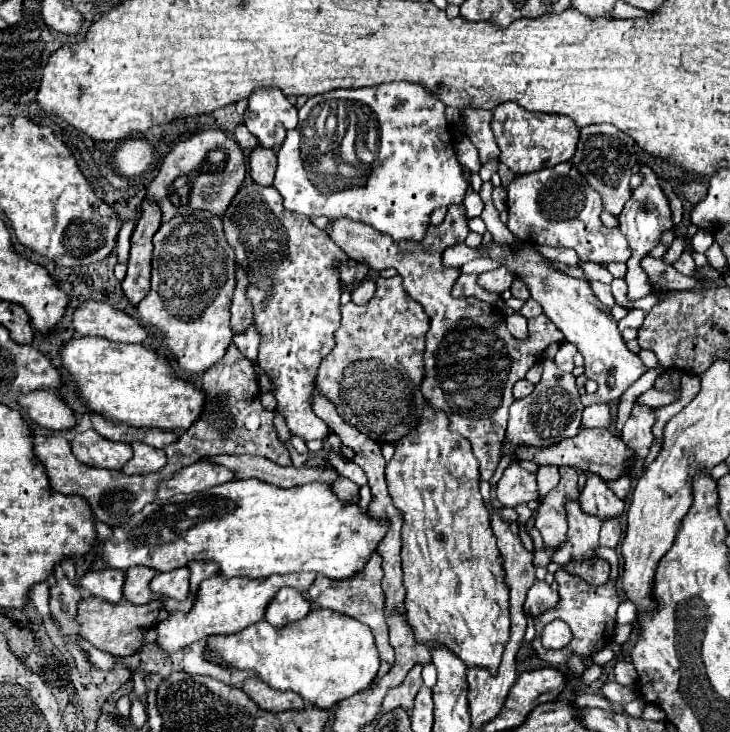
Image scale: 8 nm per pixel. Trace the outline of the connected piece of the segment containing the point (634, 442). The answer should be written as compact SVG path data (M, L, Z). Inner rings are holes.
M634 404L634 410L628 418L628 422L622 428L622 438L626 444L630 444L630 448L634 448L636 456L634 460L630 460L628 464L632 466L636 460L648 456L648 450L652 446L654 434L652 434L652 426L656 422L654 416L654 408L644 406L644 404Z

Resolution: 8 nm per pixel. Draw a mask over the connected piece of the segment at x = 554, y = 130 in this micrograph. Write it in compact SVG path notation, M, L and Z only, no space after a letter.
M516 102L500 104L494 110L492 130L500 148L500 162L506 164L518 176L556 166L560 162L568 162L574 156L580 138L580 130L578 126L574 126L572 118L560 114L528 112Z

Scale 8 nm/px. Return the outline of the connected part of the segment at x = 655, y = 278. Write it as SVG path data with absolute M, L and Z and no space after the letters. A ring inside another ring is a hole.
M645 256L640 264L656 288L662 288L662 290L694 290L696 292L702 290L700 281L690 278L690 276L682 276L678 270L674 270L670 264L666 264L660 258Z

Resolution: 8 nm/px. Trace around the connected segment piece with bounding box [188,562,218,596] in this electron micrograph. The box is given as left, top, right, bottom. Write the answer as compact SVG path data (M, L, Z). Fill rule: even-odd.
M192 562L190 566L190 592L192 596L198 594L198 588L200 588L200 582L210 578L210 574L218 574L218 566L214 562Z

